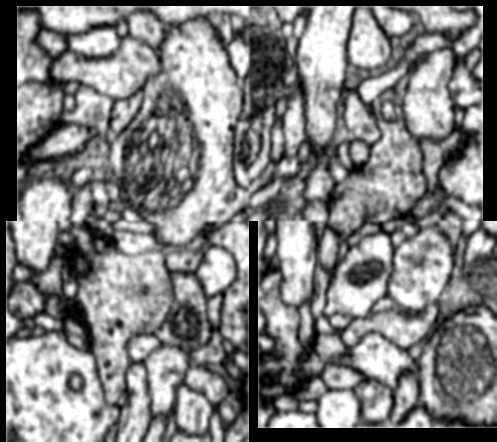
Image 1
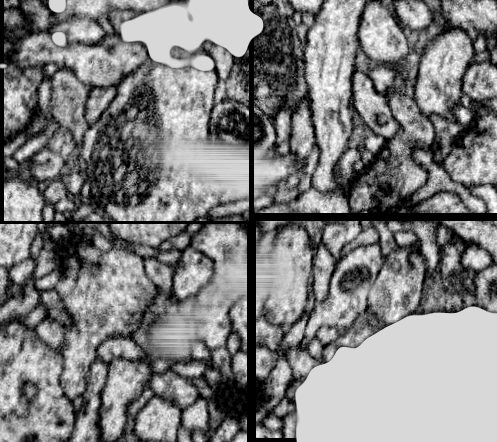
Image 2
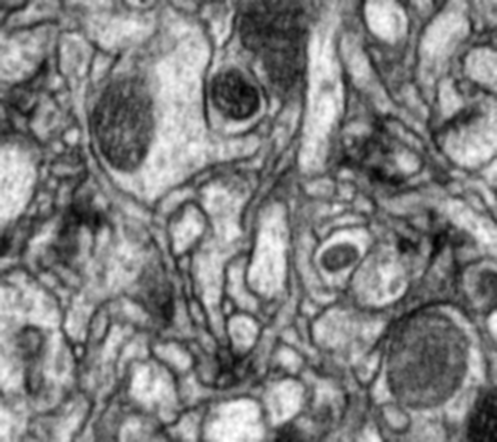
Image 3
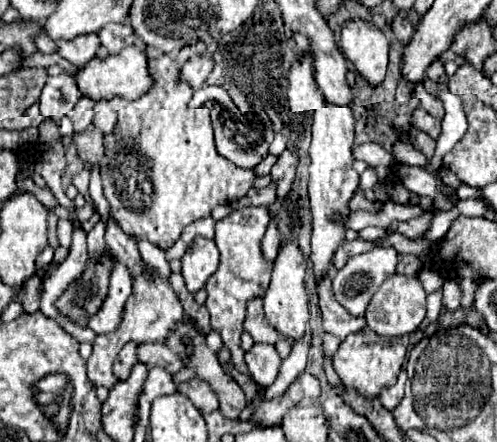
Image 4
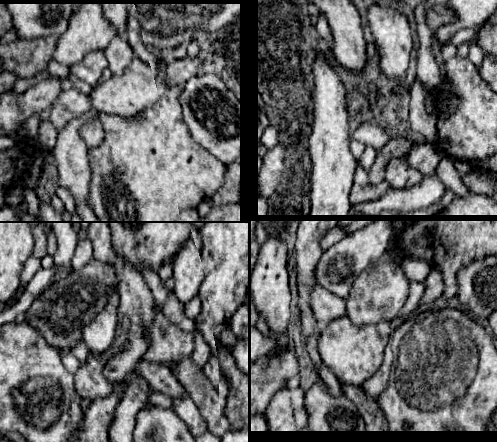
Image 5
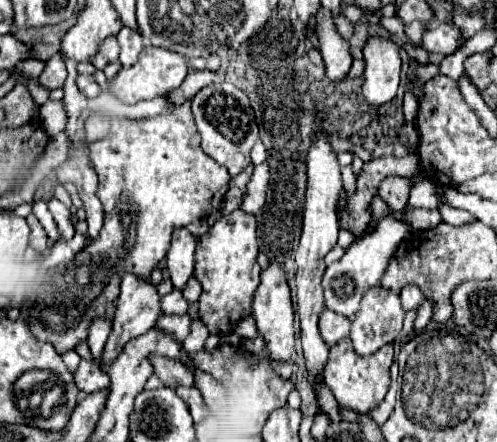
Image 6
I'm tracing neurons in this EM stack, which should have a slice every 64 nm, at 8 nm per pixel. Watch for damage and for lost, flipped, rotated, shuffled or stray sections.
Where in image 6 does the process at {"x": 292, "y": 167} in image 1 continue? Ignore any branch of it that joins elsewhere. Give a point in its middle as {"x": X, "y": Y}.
{"x": 152, "y": 176}

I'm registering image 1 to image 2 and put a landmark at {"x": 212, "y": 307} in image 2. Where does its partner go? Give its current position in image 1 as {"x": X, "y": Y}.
{"x": 233, "y": 304}

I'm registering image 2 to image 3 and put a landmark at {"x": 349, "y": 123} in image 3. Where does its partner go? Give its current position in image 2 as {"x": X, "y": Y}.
{"x": 357, "y": 146}

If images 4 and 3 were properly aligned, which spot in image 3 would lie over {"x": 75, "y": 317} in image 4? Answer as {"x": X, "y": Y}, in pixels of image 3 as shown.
{"x": 56, "y": 273}

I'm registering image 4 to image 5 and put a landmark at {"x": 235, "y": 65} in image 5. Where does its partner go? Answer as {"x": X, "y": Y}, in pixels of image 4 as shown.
{"x": 239, "y": 75}

